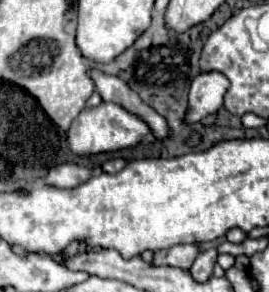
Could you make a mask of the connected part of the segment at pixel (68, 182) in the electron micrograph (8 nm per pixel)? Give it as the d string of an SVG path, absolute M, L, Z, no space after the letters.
M63 163L53 167L53 171L49 171L49 175L45 177L45 183L61 189L71 189L85 183L89 177L91 177L91 169L75 163Z

